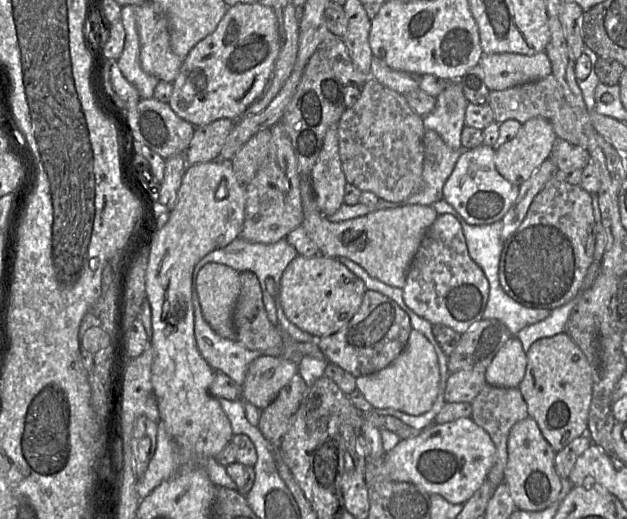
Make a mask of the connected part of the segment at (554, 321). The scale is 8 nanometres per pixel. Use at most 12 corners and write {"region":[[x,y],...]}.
{"region":[[575,296],[514,335],[527,352],[538,339],[566,332]]}

